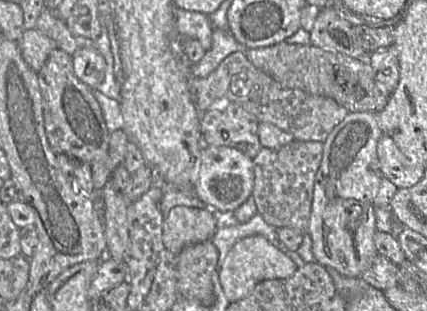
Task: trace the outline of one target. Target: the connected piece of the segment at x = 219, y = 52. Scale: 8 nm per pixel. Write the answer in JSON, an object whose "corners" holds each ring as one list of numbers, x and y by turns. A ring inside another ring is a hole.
{"corners":[[214,29,211,47,197,64,192,65,191,73,195,78,206,77,212,73,227,56,233,52,244,52,245,50,246,47,235,39,229,29]]}

